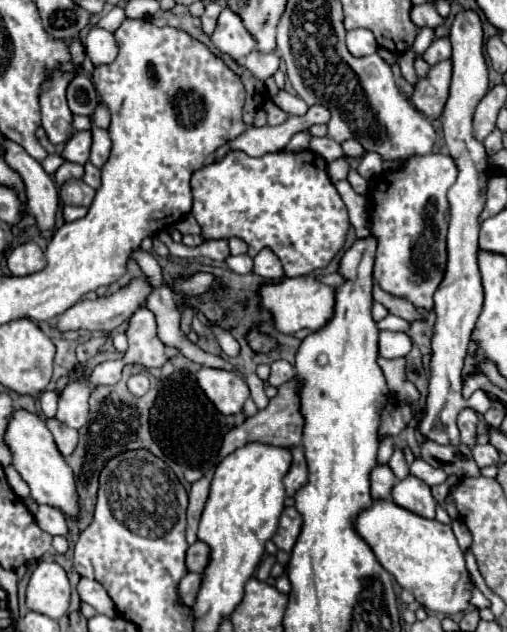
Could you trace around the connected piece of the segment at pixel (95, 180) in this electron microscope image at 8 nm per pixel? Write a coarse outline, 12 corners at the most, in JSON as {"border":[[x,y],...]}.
{"border":[[92,163],[84,165],[82,181],[100,187],[100,169]]}

